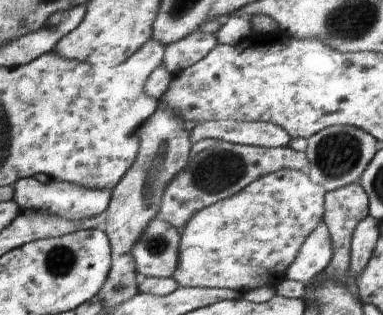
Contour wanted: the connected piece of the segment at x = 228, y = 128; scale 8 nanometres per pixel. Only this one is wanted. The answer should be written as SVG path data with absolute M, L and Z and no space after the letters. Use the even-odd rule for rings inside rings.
M210 120L189 127L190 139L195 144L206 138L246 144L263 148L288 147L292 137L285 128L270 122L239 122Z

